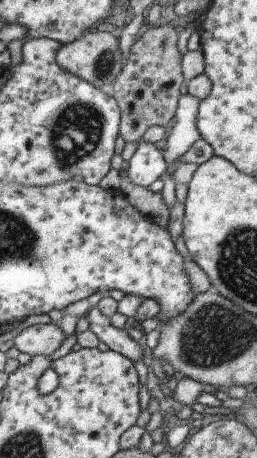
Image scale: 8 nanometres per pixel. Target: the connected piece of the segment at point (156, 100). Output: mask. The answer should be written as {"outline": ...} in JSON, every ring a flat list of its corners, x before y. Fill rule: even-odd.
{"outline":[[158,23,143,29,141,36,131,44,127,60,113,83,112,98,120,113,118,134,123,142,139,142,150,126,168,128,173,121,183,81,177,39,171,26]]}

